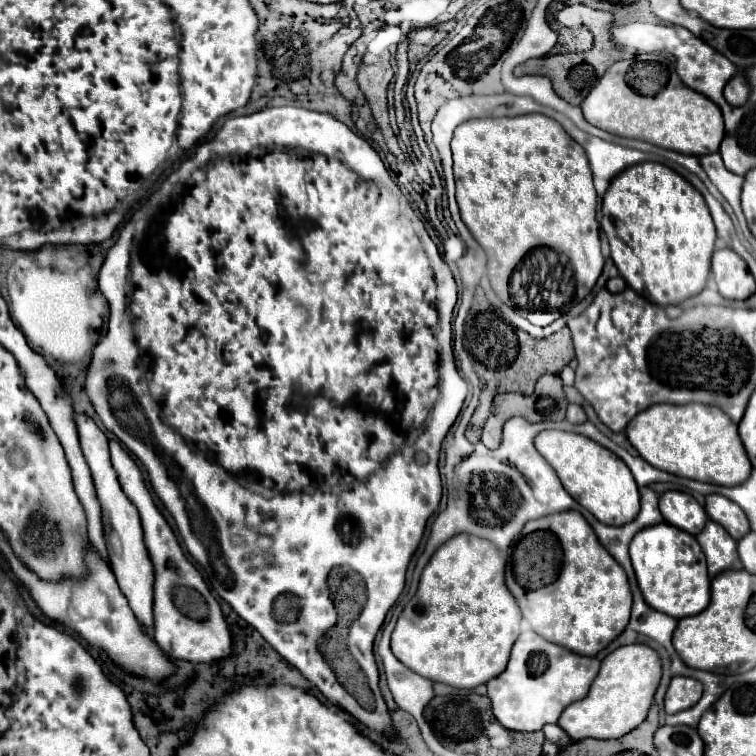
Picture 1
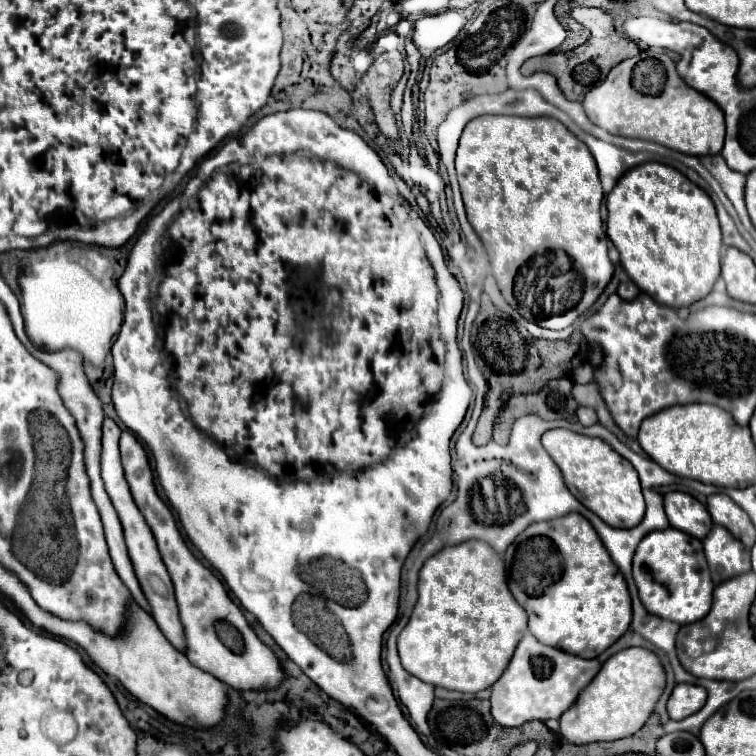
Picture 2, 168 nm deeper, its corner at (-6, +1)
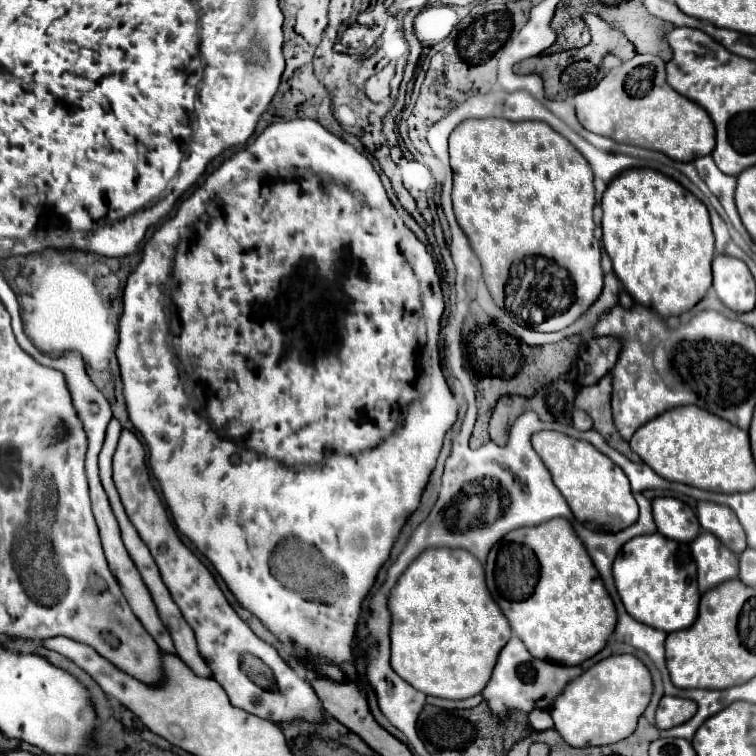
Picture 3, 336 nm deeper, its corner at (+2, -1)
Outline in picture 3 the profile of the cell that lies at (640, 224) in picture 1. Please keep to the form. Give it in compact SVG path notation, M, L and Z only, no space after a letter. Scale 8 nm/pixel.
M629 168L621 172L605 190L601 198L603 208L603 246L613 262L617 278L637 304L655 310L661 316L679 316L693 308L711 286L713 260L713 232L705 204L685 190L673 178L651 168Z

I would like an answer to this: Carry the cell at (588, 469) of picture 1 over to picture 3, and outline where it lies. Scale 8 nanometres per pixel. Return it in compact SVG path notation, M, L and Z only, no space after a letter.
M537 432L531 436L535 452L553 476L575 518L595 532L619 532L637 520L637 504L625 472L615 466L607 456L583 440L575 440L561 432Z

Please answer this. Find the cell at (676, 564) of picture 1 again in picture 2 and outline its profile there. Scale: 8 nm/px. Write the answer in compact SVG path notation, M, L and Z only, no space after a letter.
M655 530L643 538L633 556L633 580L647 612L681 626L699 622L711 608L713 580L701 540L675 530Z

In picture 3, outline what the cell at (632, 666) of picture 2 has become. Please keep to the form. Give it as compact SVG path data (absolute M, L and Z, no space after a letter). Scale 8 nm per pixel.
M619 654L619 656L609 656L601 662L597 662L593 668L585 670L579 678L575 678L565 690L563 694L555 700L553 710L551 710L551 718L555 722L555 730L561 734L561 738L569 744L569 746L605 746L605 744L615 744L623 738L627 738L629 734L633 734L633 730L637 728L637 720L639 716L645 712L649 700L653 694L653 680L651 674L647 670L647 666L633 654Z

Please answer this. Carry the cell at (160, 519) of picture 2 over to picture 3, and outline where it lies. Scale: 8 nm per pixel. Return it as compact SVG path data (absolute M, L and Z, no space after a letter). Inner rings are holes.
M121 430L121 438L113 456L113 480L119 490L121 502L125 506L125 512L131 520L131 524L137 528L143 542L149 546L161 578L165 586L169 588L175 604L179 606L183 618L193 628L197 638L197 648L203 660L207 662L213 680L223 684L223 690L227 692L231 704L243 708L245 712L251 712L259 718L271 720L271 722L285 722L285 720L297 720L305 718L309 722L321 722L321 708L317 702L317 696L307 684L279 654L273 646L259 640L251 628L237 616L237 612L229 606L225 594L217 586L213 574L203 566L203 562L179 540L173 524L167 518L167 512L161 504L161 498L151 486L147 466L145 466L145 450L143 444L137 440L137 436L129 430ZM241 654L255 654L259 660L263 660L271 670L277 684L277 690L263 690L259 688L247 672L241 668Z

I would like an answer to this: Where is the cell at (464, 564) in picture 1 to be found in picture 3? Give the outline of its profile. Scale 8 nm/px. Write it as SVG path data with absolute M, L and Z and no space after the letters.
M429 548L403 572L389 598L391 622L391 668L413 688L429 696L465 700L479 694L493 672L501 648L511 638L511 626L493 600L481 562L463 548Z

